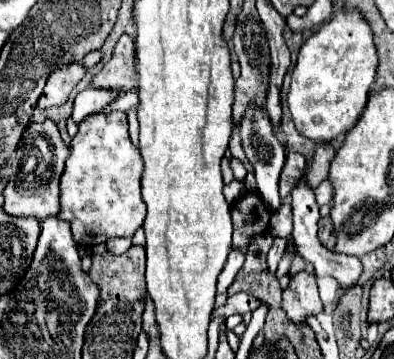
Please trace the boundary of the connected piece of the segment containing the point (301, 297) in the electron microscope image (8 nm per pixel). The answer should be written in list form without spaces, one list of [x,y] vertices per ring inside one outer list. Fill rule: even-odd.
[[[300,271],[294,277],[290,277],[288,289],[284,289],[282,309],[296,323],[304,323],[306,315],[320,313],[322,311],[322,301],[318,297],[316,277],[308,275],[306,271]]]

